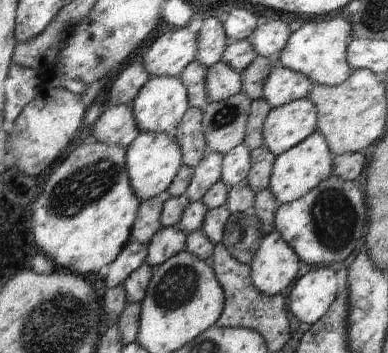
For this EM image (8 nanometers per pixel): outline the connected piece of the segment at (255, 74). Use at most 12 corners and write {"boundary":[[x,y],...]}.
{"boundary":[[256,56],[241,71],[241,91],[262,98],[266,76],[280,66],[276,57]]}

